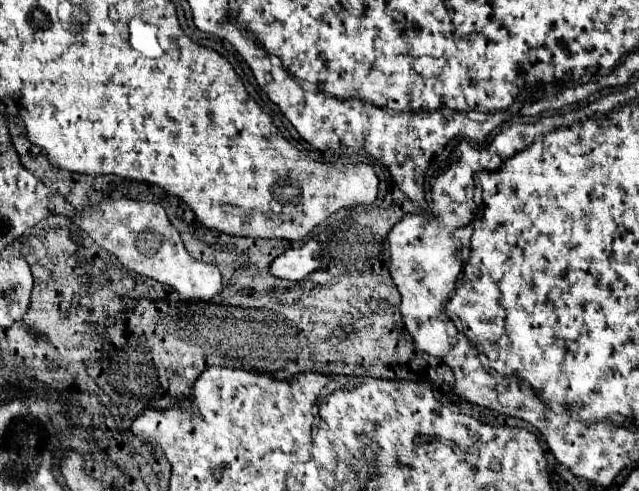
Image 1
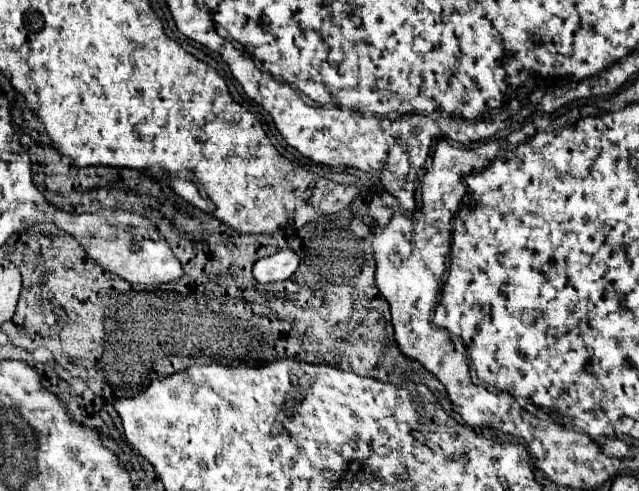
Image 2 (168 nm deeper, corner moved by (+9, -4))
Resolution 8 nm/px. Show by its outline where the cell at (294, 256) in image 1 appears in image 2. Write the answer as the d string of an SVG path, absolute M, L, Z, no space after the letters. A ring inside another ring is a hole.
M285 248L285 250L275 252L269 258L255 262L253 276L255 276L257 282L263 282L263 284L283 282L283 280L289 280L295 274L299 264L301 264L301 258L291 248Z

